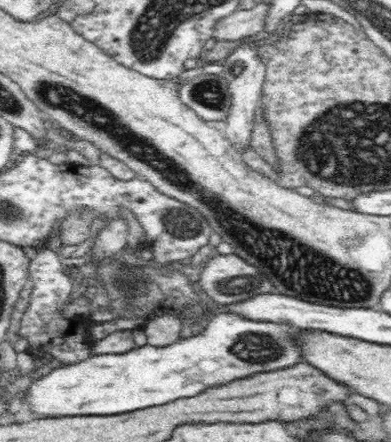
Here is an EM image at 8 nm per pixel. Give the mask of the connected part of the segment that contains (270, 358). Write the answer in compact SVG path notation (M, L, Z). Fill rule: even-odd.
M218 312L210 318L209 323L206 323L205 329L199 335L193 333L190 337L179 338L175 343L165 347L155 347L154 345L145 344L142 347L136 347L127 353L119 355L115 354L94 354L91 359L82 360L81 363L68 364L51 371L47 377L31 382L29 387L29 395L27 395L27 405L31 405L30 409L33 413L39 413L43 417L65 417L65 415L117 415L129 413L130 411L137 411L139 409L146 409L147 407L155 407L162 404L173 402L175 399L189 399L191 396L201 395L209 388L217 388L217 383L221 385L233 383L234 380L249 379L250 376L255 376L271 371L279 371L286 368L291 368L293 365L301 365L303 362L302 354L299 353L298 342L294 341L298 337L298 332L301 333L303 329L289 324L258 322L241 318L236 313L232 312Z

